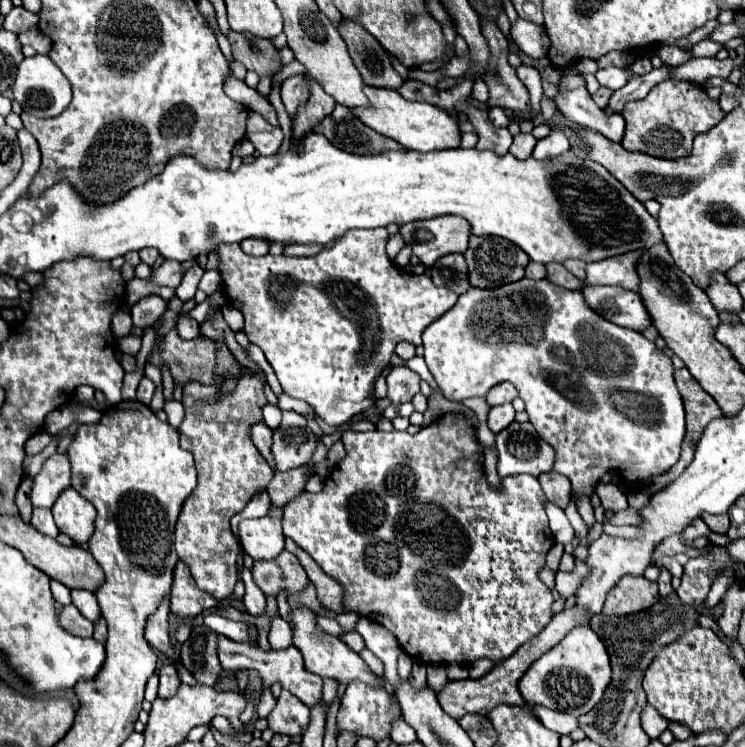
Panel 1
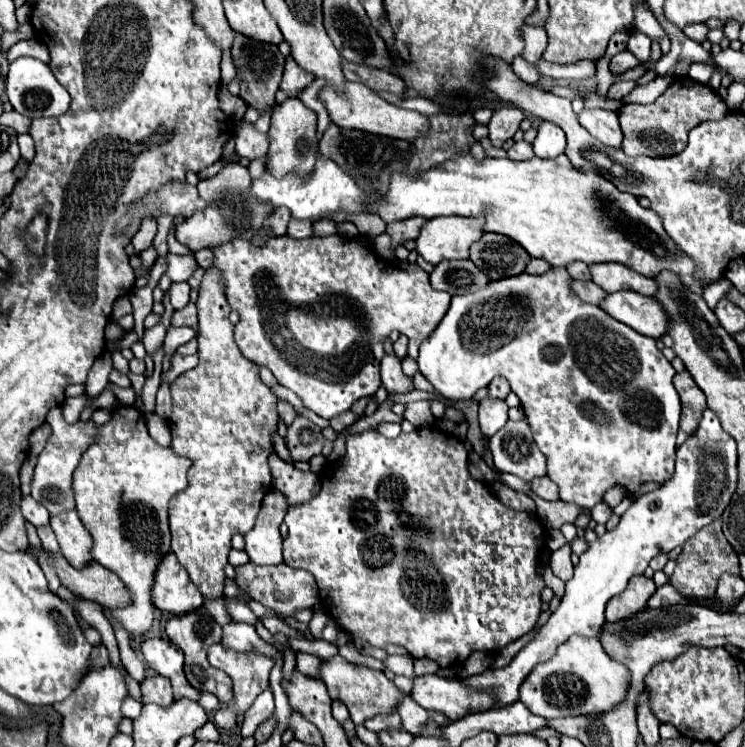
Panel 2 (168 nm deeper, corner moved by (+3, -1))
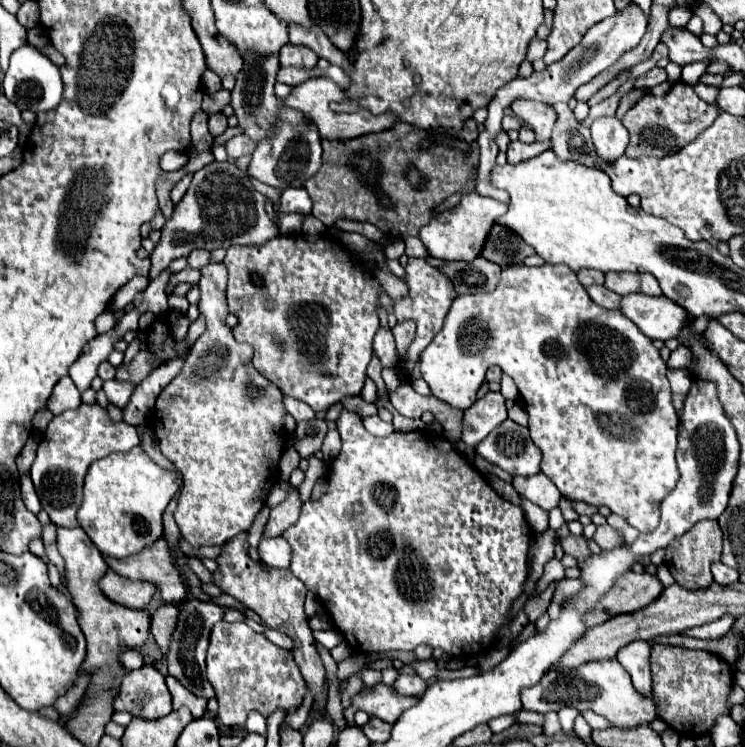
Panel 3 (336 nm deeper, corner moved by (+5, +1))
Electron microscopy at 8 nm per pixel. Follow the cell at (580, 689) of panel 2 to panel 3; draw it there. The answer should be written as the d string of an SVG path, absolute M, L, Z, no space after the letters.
M616 659L588 661L576 669L552 669L542 677L540 683L522 691L522 709L536 713L560 711L564 705L572 705L578 711L592 709L598 715L604 715L616 727L630 729L640 723L650 723L656 719L656 705L652 699L644 699L632 687L628 671Z

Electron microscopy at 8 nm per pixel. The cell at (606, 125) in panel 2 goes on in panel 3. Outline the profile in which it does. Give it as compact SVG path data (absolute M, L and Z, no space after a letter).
M616 115L596 119L590 125L590 131L592 131L596 153L602 161L612 163L620 155L624 155L624 149L628 145L628 131L624 129L622 121Z

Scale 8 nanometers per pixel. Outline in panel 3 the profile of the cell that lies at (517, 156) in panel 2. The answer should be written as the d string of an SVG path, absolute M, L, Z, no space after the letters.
M514 141L508 145L508 161L510 163L520 163L520 161L526 161L530 157L536 157L540 155L542 151L546 151L550 147L550 143L522 143L522 141Z

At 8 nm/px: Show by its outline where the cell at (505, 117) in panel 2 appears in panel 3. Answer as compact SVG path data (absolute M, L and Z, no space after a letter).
M630 5L624 11L618 11L614 17L604 19L600 23L596 23L592 29L588 29L588 33L584 35L584 39L580 41L580 45L576 45L568 57L560 59L558 63L548 65L544 71L540 73L532 73L528 79L520 79L516 77L512 83L506 83L496 97L490 101L488 105L488 119L484 121L484 131L478 137L478 145L480 145L480 165L478 165L478 185L476 185L476 193L480 195L488 195L500 202L509 203L509 195L506 192L492 187L488 183L488 175L492 171L492 167L496 165L496 155L498 155L498 145L496 145L496 135L502 133L502 117L504 117L504 109L516 101L516 99L536 99L542 103L558 103L558 101L568 101L574 91L588 83L590 79L594 79L598 73L602 73L604 69L608 69L612 63L616 63L620 59L620 55L628 49L634 49L640 39L646 33L646 17L642 13L642 9L638 5Z

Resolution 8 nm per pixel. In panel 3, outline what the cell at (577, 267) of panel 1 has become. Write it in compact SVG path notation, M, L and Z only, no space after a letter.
M580 269L576 275L578 275L578 281L580 281L584 287L594 285L594 283L598 283L598 285L604 283L604 273L600 273L600 271L596 271L596 269Z

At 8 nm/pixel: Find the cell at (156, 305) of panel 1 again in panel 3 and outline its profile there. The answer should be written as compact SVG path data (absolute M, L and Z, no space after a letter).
M104 311L102 315L98 315L98 319L96 319L96 329L98 329L98 333L106 333L108 329L112 329L116 325L116 315L114 315L114 311Z

